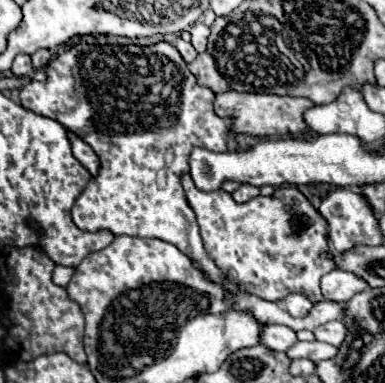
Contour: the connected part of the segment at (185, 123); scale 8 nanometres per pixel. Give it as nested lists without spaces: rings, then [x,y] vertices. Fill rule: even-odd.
[[[82,40],[82,42],[72,44],[68,50],[56,54],[56,56],[48,62],[48,66],[46,66],[46,80],[44,80],[44,82],[34,82],[34,80],[32,80],[32,82],[28,82],[26,86],[20,88],[20,104],[22,104],[24,108],[28,108],[28,110],[32,110],[32,112],[36,112],[36,114],[42,114],[42,116],[48,116],[48,118],[58,120],[64,128],[68,128],[70,132],[78,134],[86,144],[90,144],[92,150],[94,150],[94,152],[98,154],[98,158],[100,158],[100,174],[94,176],[92,182],[88,182],[86,190],[82,192],[82,196],[76,200],[76,204],[74,204],[74,208],[72,208],[72,218],[74,218],[74,222],[78,224],[78,228],[82,228],[82,230],[92,230],[92,232],[106,228],[106,230],[110,230],[114,236],[128,234],[128,236],[138,236],[138,238],[160,238],[160,240],[166,240],[166,242],[178,246],[186,256],[192,258],[192,262],[194,262],[200,270],[206,272],[206,276],[208,276],[212,282],[218,282],[218,284],[222,284],[224,288],[228,288],[228,290],[232,292],[232,296],[236,298],[236,308],[240,308],[240,310],[252,310],[252,314],[256,316],[256,320],[260,320],[260,322],[264,322],[264,324],[266,324],[266,322],[270,322],[270,324],[286,324],[288,328],[292,328],[292,330],[298,332],[298,330],[314,330],[314,328],[318,328],[318,326],[322,326],[322,324],[326,324],[326,322],[340,320],[342,314],[346,314],[346,306],[340,304],[340,302],[330,302],[330,300],[318,302],[318,304],[314,304],[314,308],[310,310],[308,316],[304,316],[304,318],[294,318],[294,316],[290,316],[288,312],[280,310],[274,302],[268,302],[268,300],[262,300],[262,298],[258,298],[258,296],[240,292],[240,290],[234,288],[234,286],[230,288],[230,282],[224,282],[222,272],[220,272],[220,270],[216,268],[216,264],[208,258],[208,254],[206,254],[206,250],[204,250],[204,246],[202,246],[200,232],[198,232],[196,216],[194,216],[192,208],[188,206],[188,202],[186,202],[186,198],[184,198],[182,184],[180,184],[180,176],[182,176],[184,172],[188,172],[188,158],[190,158],[190,154],[192,154],[192,150],[194,150],[196,146],[206,148],[206,150],[212,150],[212,152],[226,152],[226,150],[228,150],[228,140],[232,138],[232,122],[234,122],[234,120],[232,120],[232,118],[222,118],[222,116],[218,116],[218,114],[214,112],[214,106],[212,106],[214,96],[216,96],[216,94],[214,94],[210,88],[198,84],[198,80],[194,78],[194,74],[188,70],[188,64],[182,60],[182,56],[178,54],[178,50],[176,50],[172,44],[168,44],[168,42],[156,42],[156,44],[150,44],[150,46],[136,46],[136,44],[120,46],[120,44],[90,44],[90,42],[84,42],[84,40]]]

